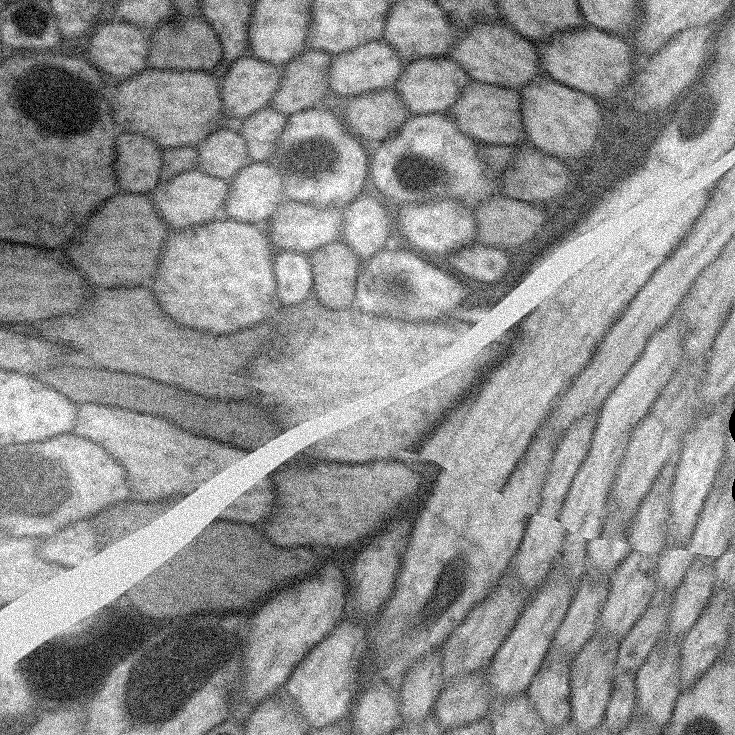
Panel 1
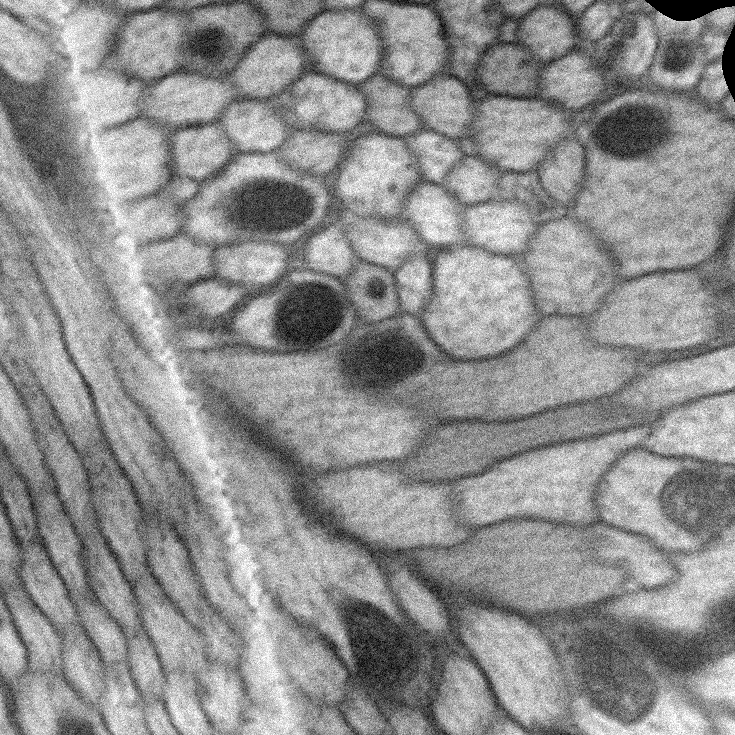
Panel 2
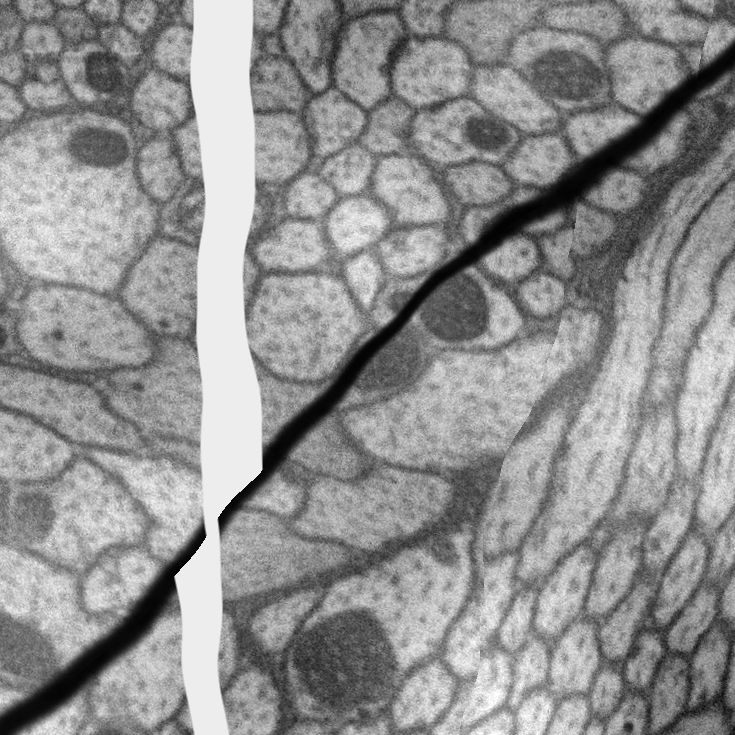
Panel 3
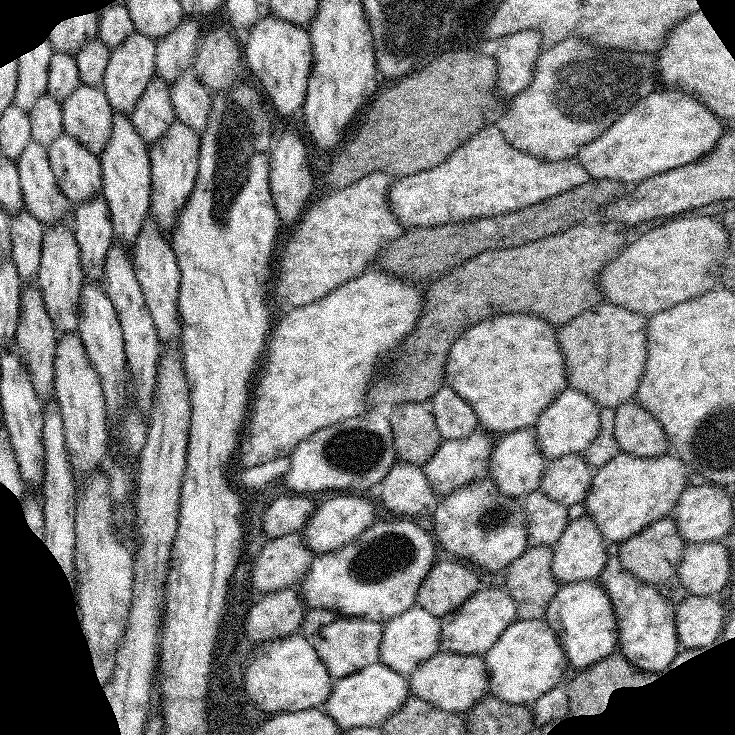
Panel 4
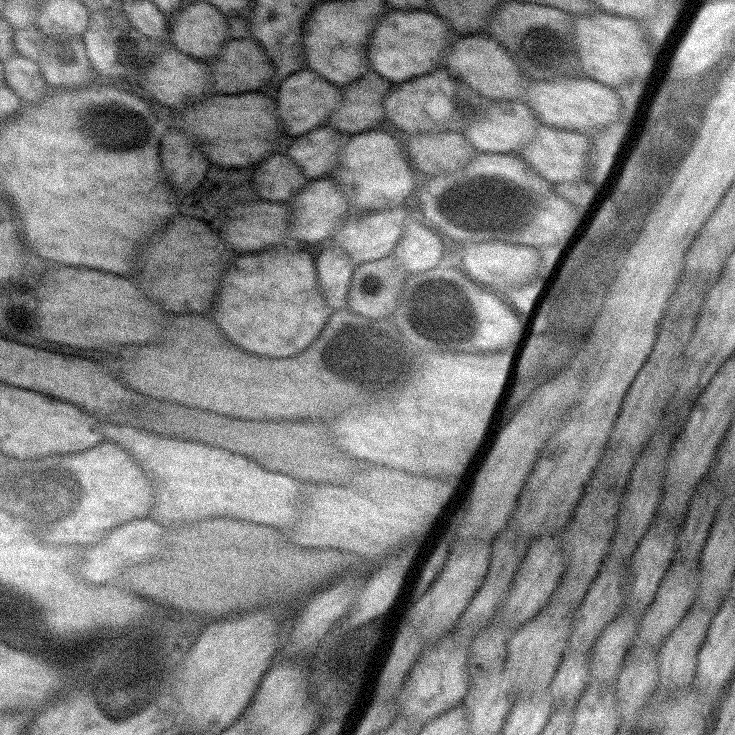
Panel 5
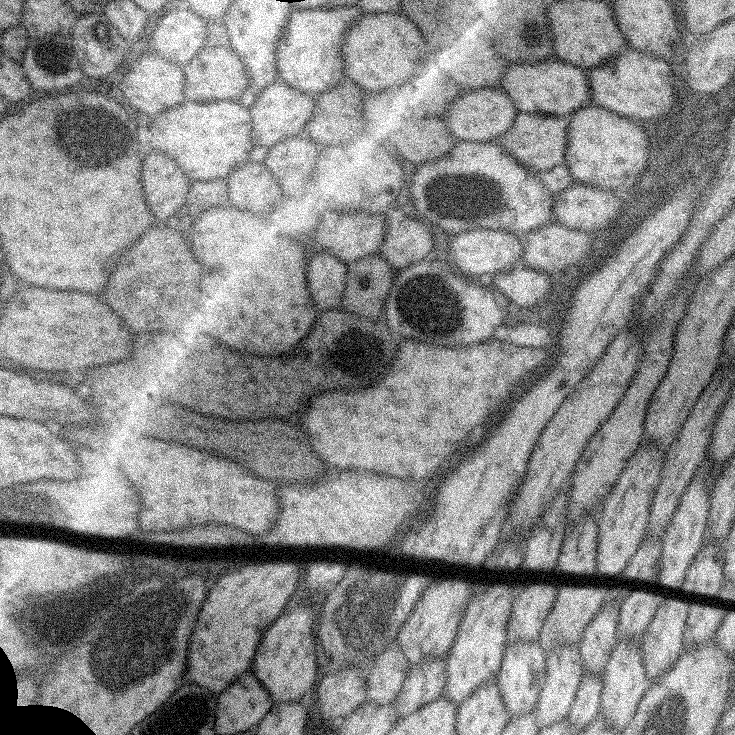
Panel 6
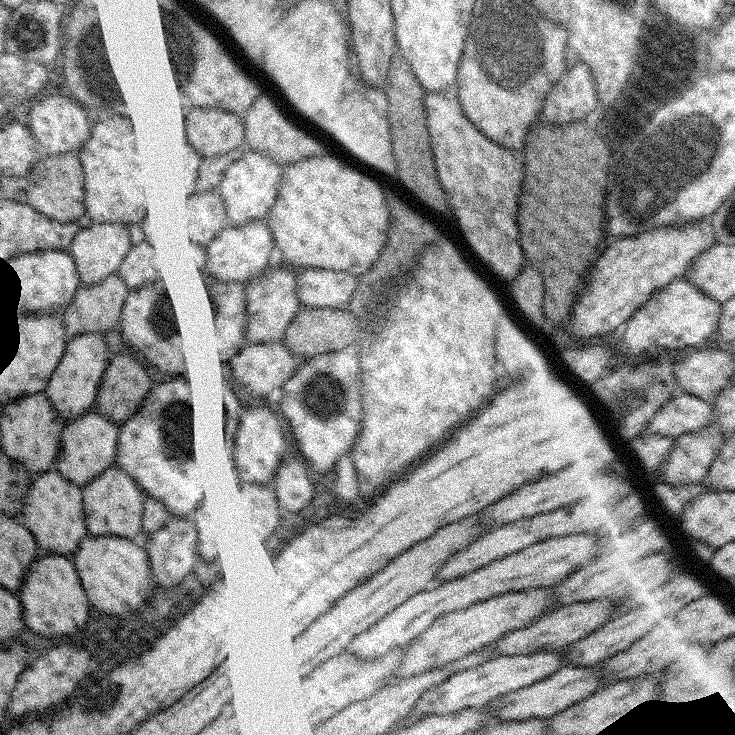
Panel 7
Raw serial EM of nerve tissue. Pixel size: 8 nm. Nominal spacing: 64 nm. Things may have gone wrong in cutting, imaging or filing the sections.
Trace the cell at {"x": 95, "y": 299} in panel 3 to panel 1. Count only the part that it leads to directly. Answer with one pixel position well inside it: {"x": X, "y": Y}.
{"x": 11, "y": 283}

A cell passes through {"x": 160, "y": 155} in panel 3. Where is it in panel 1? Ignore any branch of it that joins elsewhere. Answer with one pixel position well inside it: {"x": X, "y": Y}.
{"x": 137, "y": 161}

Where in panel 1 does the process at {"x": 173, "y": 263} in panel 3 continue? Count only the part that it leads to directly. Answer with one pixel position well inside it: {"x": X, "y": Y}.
{"x": 118, "y": 248}

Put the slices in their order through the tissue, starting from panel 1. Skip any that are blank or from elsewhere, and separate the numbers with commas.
1, 7, 4, 6, 2, 5, 3

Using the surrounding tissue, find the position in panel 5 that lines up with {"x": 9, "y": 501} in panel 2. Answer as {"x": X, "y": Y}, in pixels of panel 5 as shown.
{"x": 712, "y": 503}

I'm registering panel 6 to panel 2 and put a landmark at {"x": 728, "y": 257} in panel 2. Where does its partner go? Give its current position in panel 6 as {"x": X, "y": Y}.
{"x": 0, "y": 274}

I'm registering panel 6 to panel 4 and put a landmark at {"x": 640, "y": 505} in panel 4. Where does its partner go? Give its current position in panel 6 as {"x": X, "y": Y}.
{"x": 197, "y": 124}

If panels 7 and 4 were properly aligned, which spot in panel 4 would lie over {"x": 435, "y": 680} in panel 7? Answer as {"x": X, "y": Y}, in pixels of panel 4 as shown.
{"x": 53, "y": 484}

